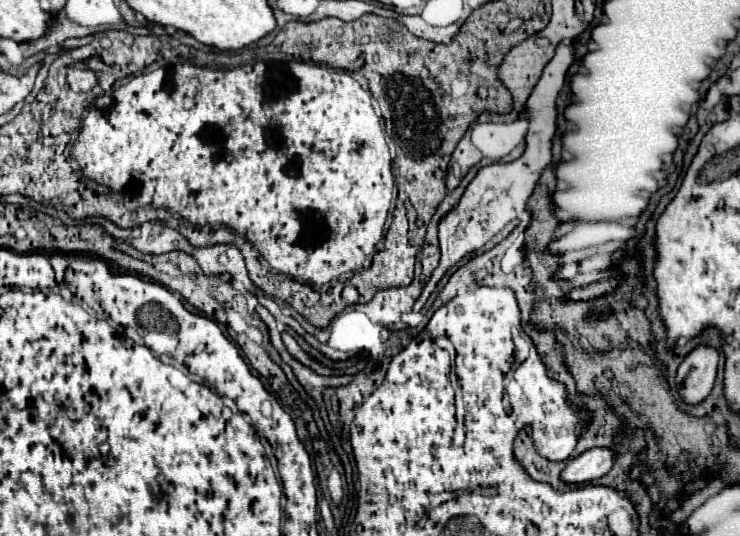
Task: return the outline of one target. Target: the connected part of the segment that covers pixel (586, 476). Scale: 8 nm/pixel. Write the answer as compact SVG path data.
M591 448L575 458L571 458L561 472L561 480L565 484L585 484L605 476L611 470L613 450L607 448Z

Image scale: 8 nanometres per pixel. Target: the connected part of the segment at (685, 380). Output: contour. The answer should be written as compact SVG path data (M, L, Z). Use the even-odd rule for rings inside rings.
M699 344L687 354L677 370L677 382L681 382L681 396L685 402L699 404L709 396L717 376L717 362L719 352L713 346Z

